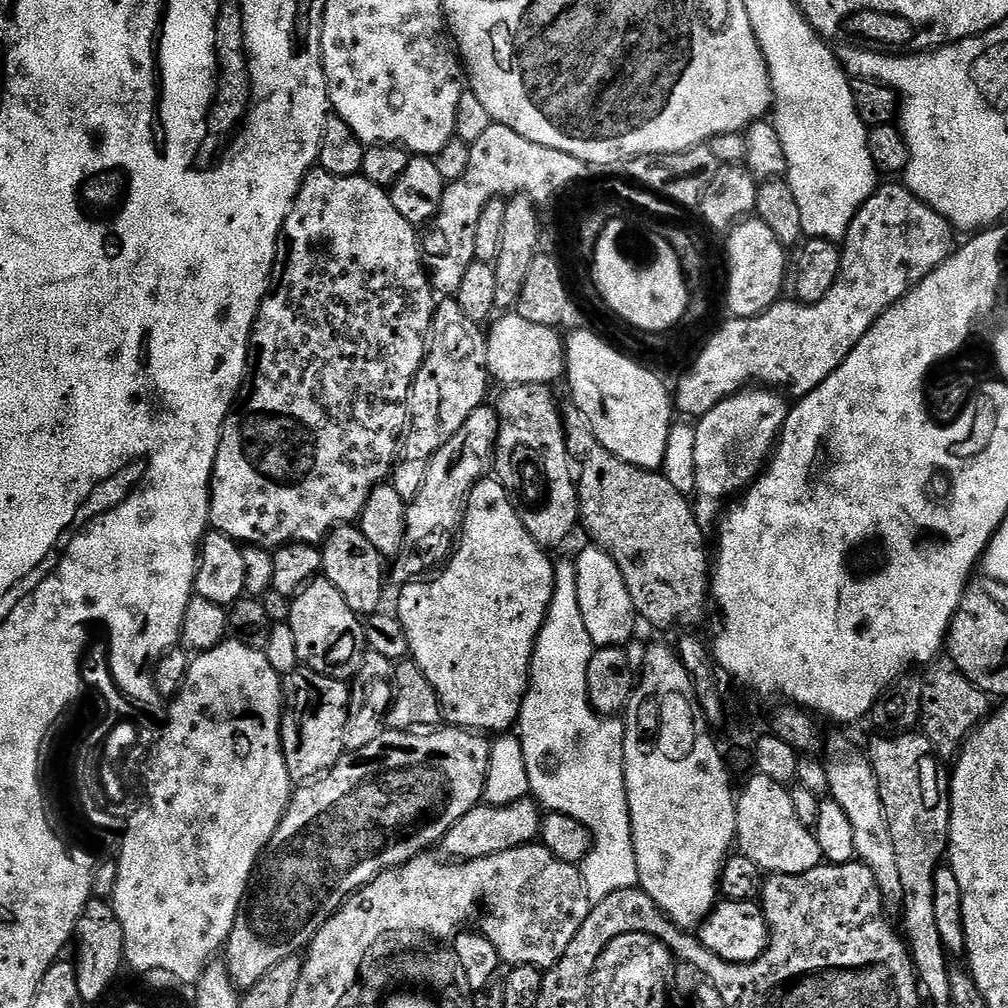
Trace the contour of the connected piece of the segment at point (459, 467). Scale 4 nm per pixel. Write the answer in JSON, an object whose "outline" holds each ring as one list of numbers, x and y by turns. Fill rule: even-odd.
{"outline":[[482,406,466,418,462,430,450,438,432,456,426,472,426,482,422,490,408,504,404,547,406,554,395,557,390,572,396,575,397,585,403,586,425,575,428,564,440,566,449,559,458,533,464,523,464,512,468,509,468,495,474,490,479,480,489,475,494,464,494,445,496,431,500,428,500,418,495,407],[408,552,408,556,407,556],[424,572,424,573,423,573]]}

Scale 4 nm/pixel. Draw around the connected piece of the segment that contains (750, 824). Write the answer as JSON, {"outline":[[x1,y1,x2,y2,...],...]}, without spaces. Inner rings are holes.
{"outline":[[752,774,748,785,739,789,736,801,736,839,738,852,750,858,764,874,802,874,822,862,816,833,802,826,794,810,792,792,774,778]]}

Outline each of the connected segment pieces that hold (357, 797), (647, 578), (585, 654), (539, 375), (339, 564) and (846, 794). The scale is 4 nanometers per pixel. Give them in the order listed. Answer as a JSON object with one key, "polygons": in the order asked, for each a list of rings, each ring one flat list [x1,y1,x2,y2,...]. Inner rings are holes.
{"polygons":[[[440,726,435,730,409,731,388,728,381,731,378,738,374,738,374,742,370,742,370,746,362,746,362,750,354,750,353,752,345,751,339,762,330,771,323,773,314,781,299,785,293,791,288,808,280,820,278,830,271,836,270,842,260,856,260,862,256,864,255,870,252,871,244,901,240,903,240,909,234,918,234,926,228,935,226,963,228,972,232,975,232,981,236,984,237,989,247,990,252,988,254,982,258,982,258,978,262,978,262,974,266,974,266,970,270,970,270,966,278,966,278,962,282,962,282,958,290,958,297,955,301,950,307,949,312,935,343,906,348,897,353,896,358,889,371,882,378,873,386,869,396,868,398,865,402,865,406,861,412,860,413,857,431,849,428,847,432,844,436,843,437,845,440,841,443,841,444,835,450,830,450,826,454,826,454,822,458,822,458,818,464,817,469,810,475,808,477,804,484,800,485,782,489,773,491,753,492,746,489,737,467,728]],[[565,403,562,408,562,415,564,418,566,446,568,447,568,452,572,455,575,467,578,469,578,487,580,490,579,523,582,525,582,528,588,531,588,536,592,539,589,541,606,554,610,554,610,558,614,558,618,570,622,570,622,578,626,582,626,590,630,594,632,605,636,607,637,617,643,623,645,620,646,623,653,624,656,628,672,628,675,624,698,623,704,616,704,607,710,604,710,552,709,549,708,552,704,549,705,529,696,521,696,513,689,497,683,492,674,490,674,486,670,486,670,482,659,471,627,464,622,462,622,458,610,454,610,450,606,450,606,446,602,446,602,442,598,442,598,438,594,434,594,426,590,426,590,418,586,418,586,414,582,414,582,410,578,410,576,404]],[[572,558,557,559,555,566,554,594,532,651,528,692,520,707,518,735,522,742,522,754,526,754,526,774,530,778,528,791,536,803,548,812,561,812,575,820,583,820,592,832,592,849,579,869,588,899,595,902,618,890,635,888,640,882,624,781,624,722,616,716,601,716,588,701,586,674,590,670,594,645,590,633,586,631,582,606,578,606,576,562]],[[504,314,504,316,499,320,499,318,493,319,491,321,490,327,487,329,486,335,488,337,488,371,490,373,491,379,496,380,500,383,500,386,511,386,514,384,546,384,549,386,555,385,555,380,565,375,566,372,566,344,562,339,562,336,559,336,561,333,554,328,547,328,546,326,538,326,534,322,526,322,526,318,515,314]],[[342,524,328,533,322,544,323,579,334,582,338,594,346,598,346,606,354,610,356,615,367,618,374,612,381,611,384,600,384,572,386,576,386,560,374,546,370,546,370,538,360,532,359,527]],[[836,732,826,740,826,767,829,774,829,793,831,799,846,810,850,826,854,830,854,850,859,863,869,868,878,882,880,892,889,901,900,900,902,878,898,878,898,861,894,855,894,838,890,838,890,826,886,826,886,810,882,806,880,783,872,769,872,761,864,756,843,736]]]}

